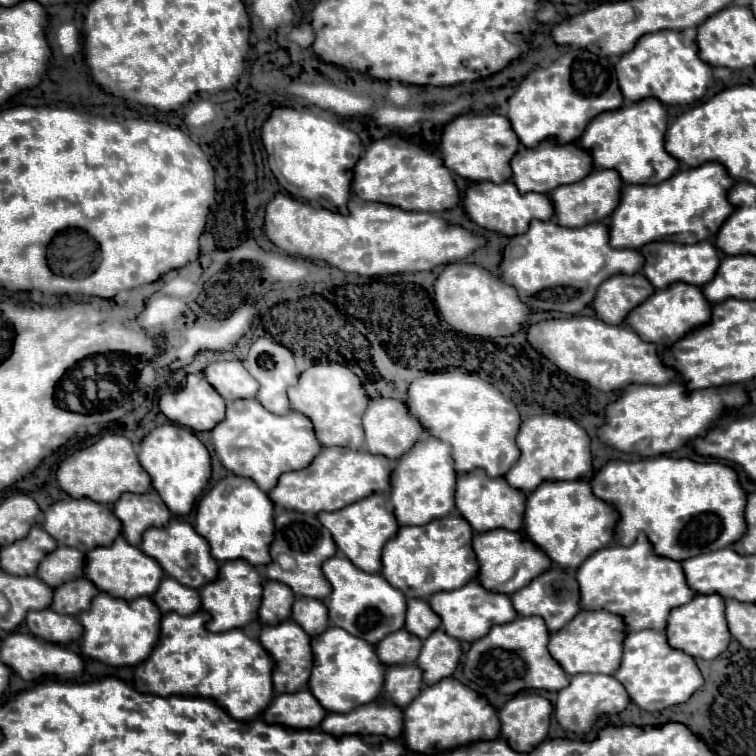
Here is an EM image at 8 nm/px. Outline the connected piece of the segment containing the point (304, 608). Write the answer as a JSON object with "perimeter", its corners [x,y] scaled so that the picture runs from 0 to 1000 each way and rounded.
{"perimeter":[[[392,792],[386,803],[386,819],[410,840],[418,843],[434,832],[434,803],[426,792]]]}

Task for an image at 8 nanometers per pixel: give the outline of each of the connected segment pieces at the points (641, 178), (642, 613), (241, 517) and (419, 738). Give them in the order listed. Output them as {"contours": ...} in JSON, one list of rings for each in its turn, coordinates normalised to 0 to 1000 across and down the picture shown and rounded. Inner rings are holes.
{"contours":[[[[854,128],[844,136],[825,139],[823,144],[788,152],[775,168],[775,176],[765,184],[765,192],[783,200],[786,218],[791,224],[815,224],[825,242],[870,242],[881,239],[899,224],[899,213],[878,197],[881,168],[884,152],[876,134]]],[[[849,705],[839,721],[807,721],[783,731],[762,755],[772,806],[802,806],[825,816],[831,835],[878,835],[886,806],[910,798],[918,782],[907,771],[902,745],[868,734]]],[[[302,626],[262,665],[259,702],[278,718],[280,737],[288,739],[288,742],[325,739],[333,747],[354,747],[360,742],[360,737],[357,737],[357,718],[362,716],[362,665],[354,657],[354,652],[347,649],[333,634]]],[[[601,896],[563,906],[558,917],[534,935],[534,980],[548,996],[571,999],[574,993],[593,993],[627,980],[656,978],[661,970],[659,940],[643,922],[624,914],[619,906]]]]}

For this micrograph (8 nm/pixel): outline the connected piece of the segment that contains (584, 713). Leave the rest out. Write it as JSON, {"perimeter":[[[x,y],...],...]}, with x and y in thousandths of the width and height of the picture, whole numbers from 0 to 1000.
{"perimeter":[[[767,890],[754,896],[754,906],[738,914],[735,951],[738,956],[759,970],[775,970],[786,959],[794,943],[820,943],[833,930],[825,906],[812,893],[796,890]]]}

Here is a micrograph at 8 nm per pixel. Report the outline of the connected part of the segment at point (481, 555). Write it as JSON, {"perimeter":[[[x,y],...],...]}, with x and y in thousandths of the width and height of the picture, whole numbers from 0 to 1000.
{"perimeter":[[[651,700],[643,705],[632,705],[627,710],[627,729],[630,729],[632,745],[635,745],[632,769],[643,779],[669,784],[669,787],[677,787],[680,782],[696,776],[706,763],[717,761],[730,747],[728,737],[714,724],[709,724],[701,713],[696,713],[696,708],[690,702]]]}

